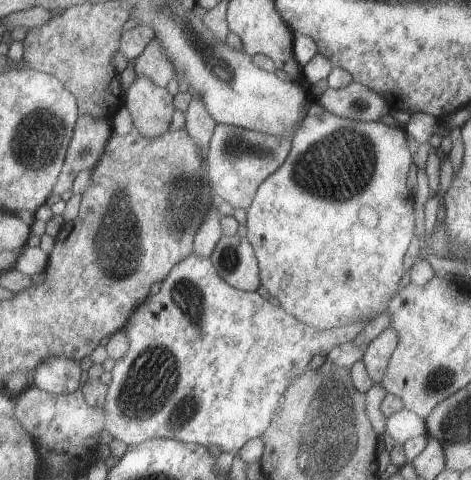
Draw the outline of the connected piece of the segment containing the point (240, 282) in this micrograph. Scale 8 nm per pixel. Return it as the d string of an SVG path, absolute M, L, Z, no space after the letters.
M222 235L210 260L229 285L246 292L257 292L261 285L259 264L246 237Z

